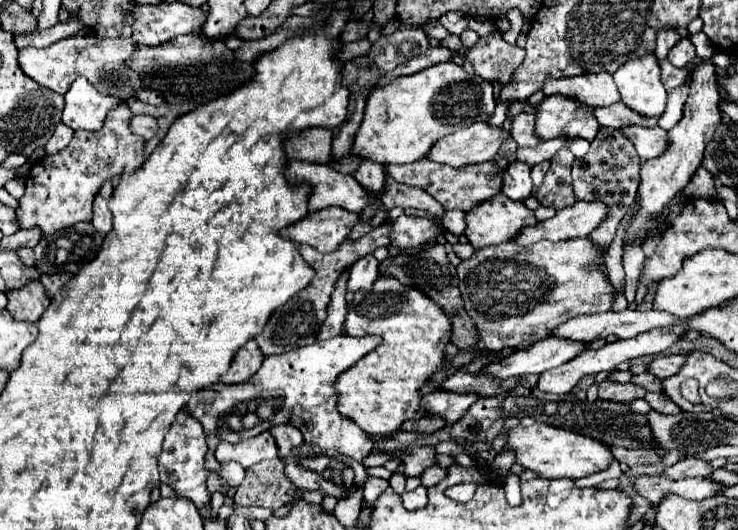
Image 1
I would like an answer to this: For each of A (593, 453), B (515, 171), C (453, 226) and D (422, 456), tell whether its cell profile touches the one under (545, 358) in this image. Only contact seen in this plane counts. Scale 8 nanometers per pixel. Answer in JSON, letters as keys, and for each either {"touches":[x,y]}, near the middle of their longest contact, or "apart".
{"A":"apart","B":"apart","C":"apart","D":"apart"}

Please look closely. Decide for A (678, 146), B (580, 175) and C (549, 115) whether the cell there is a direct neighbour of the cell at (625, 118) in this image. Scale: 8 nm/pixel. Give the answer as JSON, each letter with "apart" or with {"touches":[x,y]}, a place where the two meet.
{"A":"apart","B":{"touches":[610,127]},"C":{"touches":[595,118]}}

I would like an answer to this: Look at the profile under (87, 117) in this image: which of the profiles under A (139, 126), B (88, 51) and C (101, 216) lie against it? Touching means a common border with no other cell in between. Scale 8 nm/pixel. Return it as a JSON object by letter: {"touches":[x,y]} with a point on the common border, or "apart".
{"A":"apart","B":{"touches":[93,87]},"C":"apart"}

